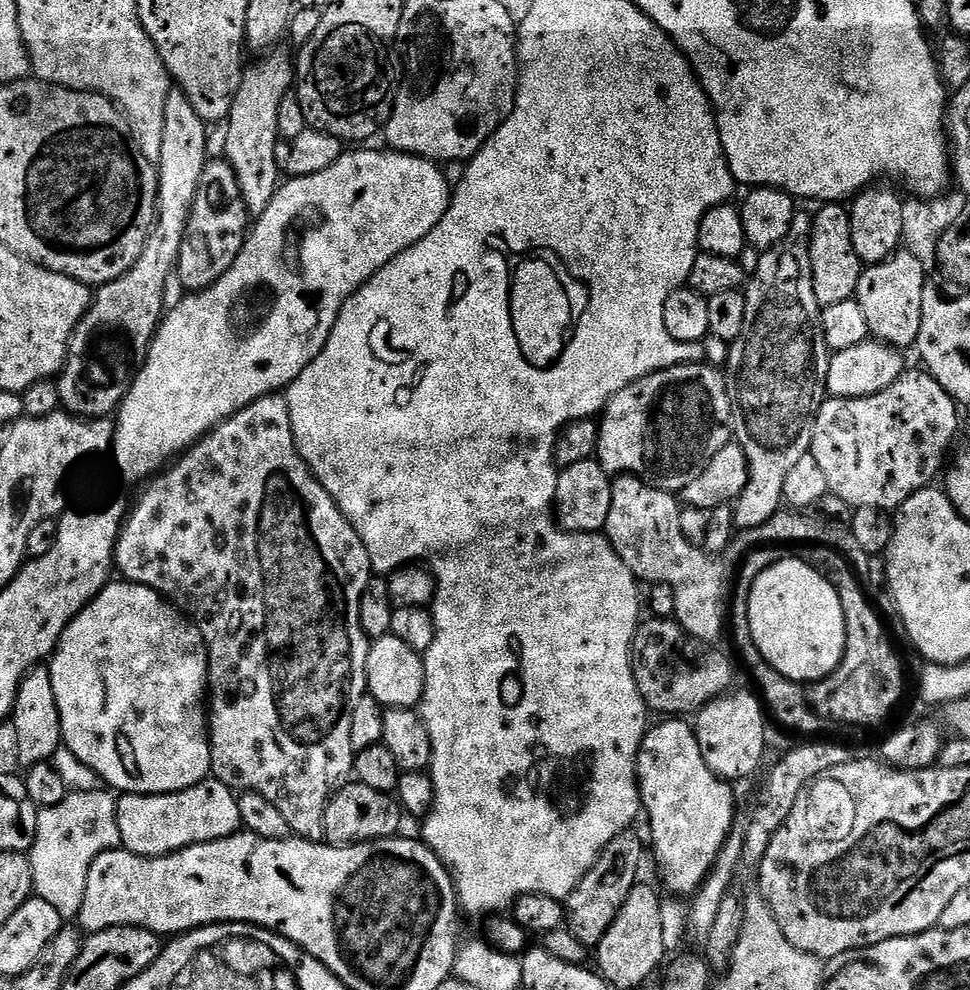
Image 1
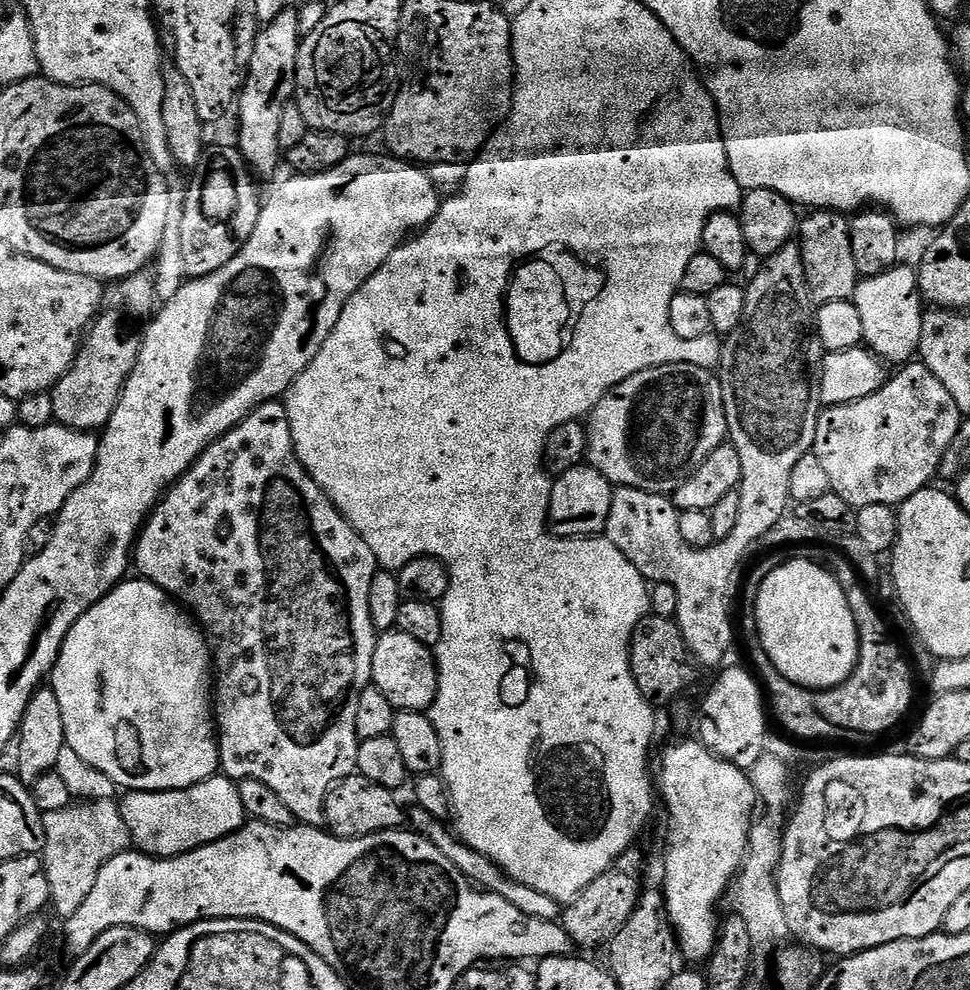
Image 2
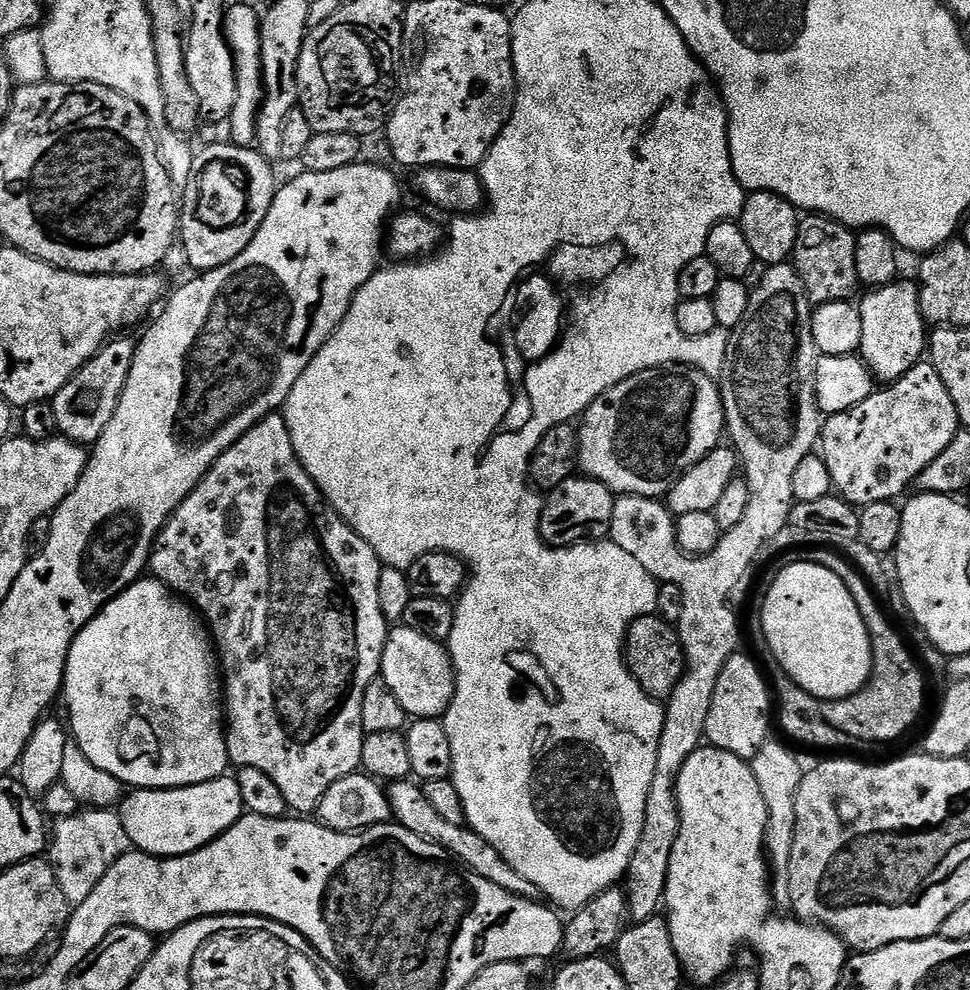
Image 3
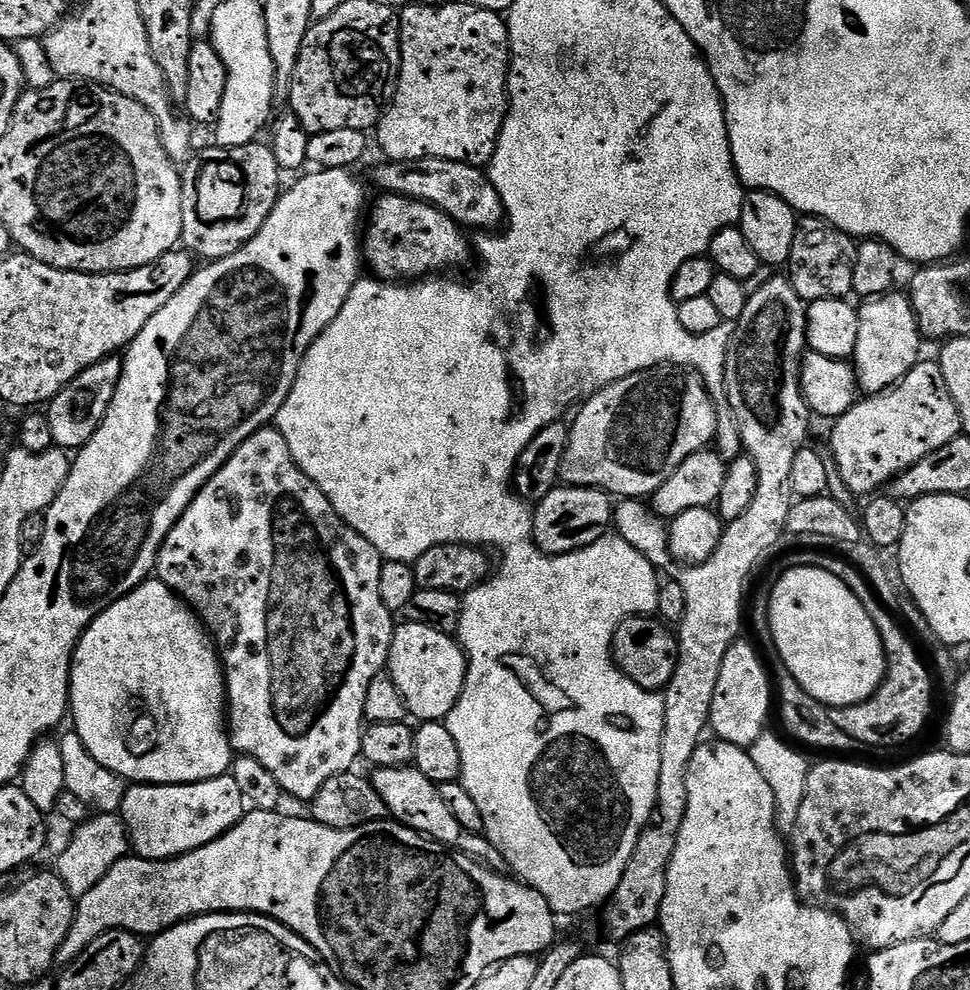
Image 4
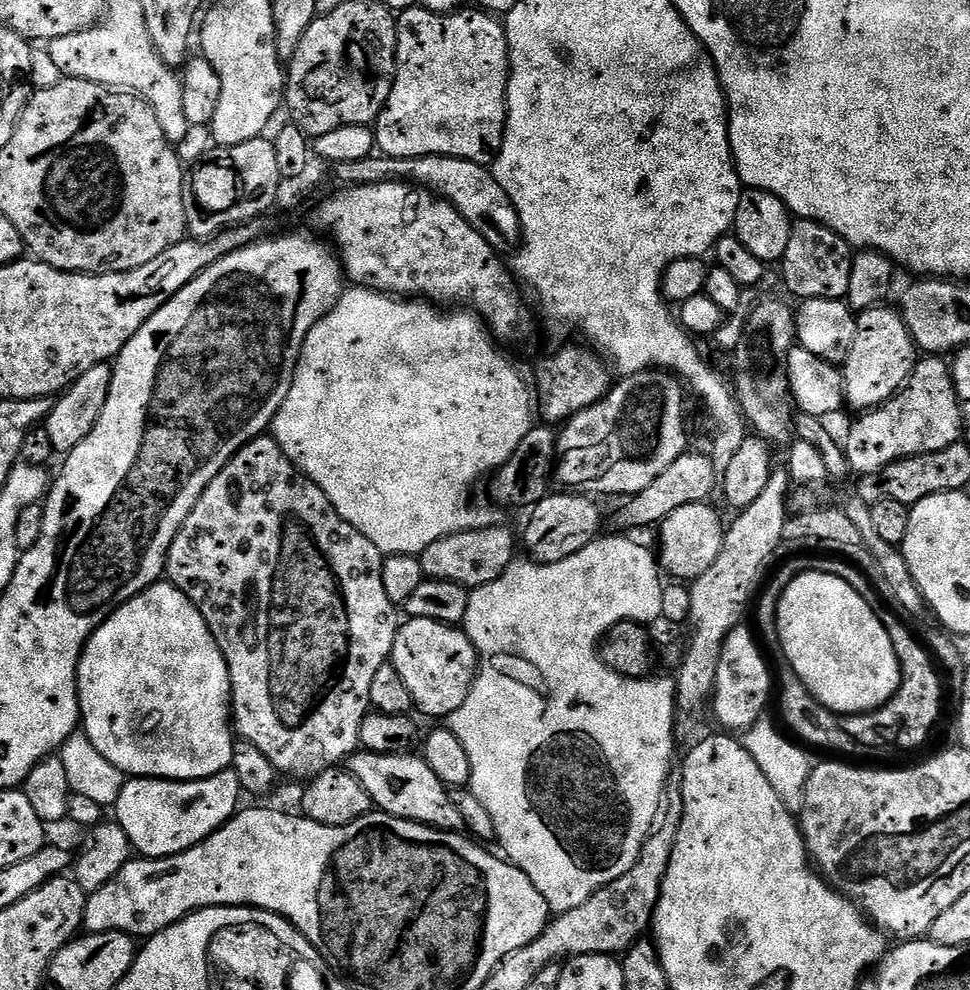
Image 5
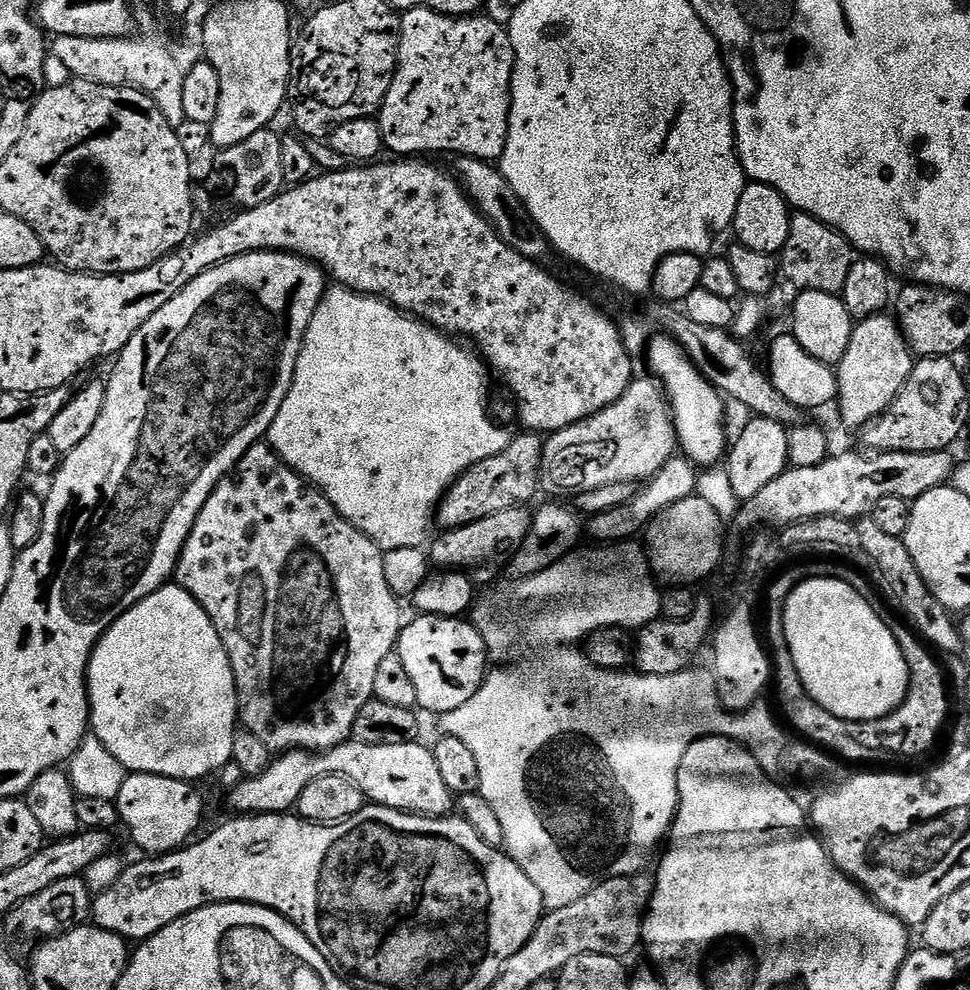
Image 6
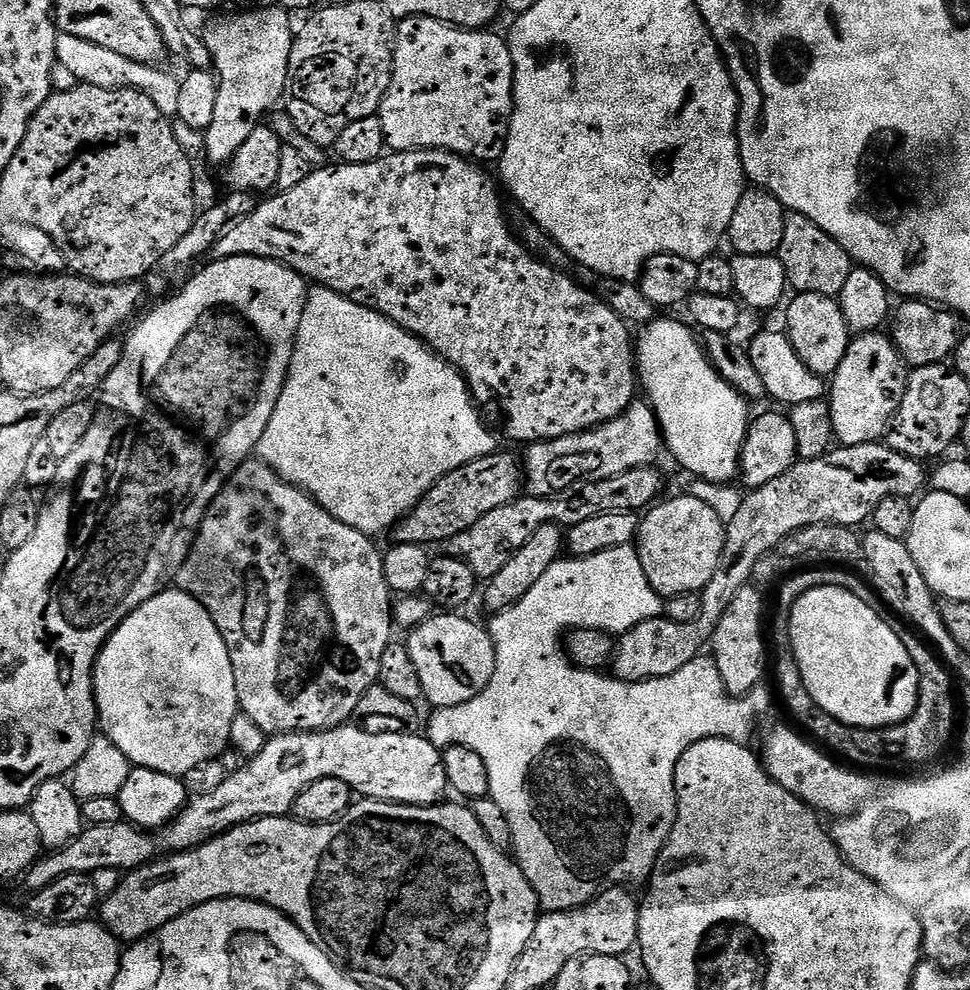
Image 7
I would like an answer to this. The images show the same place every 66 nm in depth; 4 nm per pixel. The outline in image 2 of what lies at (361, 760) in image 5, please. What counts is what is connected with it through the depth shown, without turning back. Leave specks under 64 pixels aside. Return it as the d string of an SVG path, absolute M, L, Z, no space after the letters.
M413 807L411 811L411 827L419 832L421 836L431 840L434 846L438 846L438 850L442 850L442 854L446 854L446 858L450 858L450 862L454 862L454 866L458 866L461 874L472 881L476 887L483 888L485 892L493 892L502 898L506 898L506 902L510 902L510 906L518 906L518 910L522 910L524 914L530 914L532 918L554 921L561 919L562 905L554 898L550 898L550 894L542 894L542 890L534 890L534 886L526 886L522 882L510 878L490 858L486 858L482 854L473 852L471 848L467 848L449 829L448 833L444 829L445 825L441 821L435 820L430 814L426 814L426 810Z

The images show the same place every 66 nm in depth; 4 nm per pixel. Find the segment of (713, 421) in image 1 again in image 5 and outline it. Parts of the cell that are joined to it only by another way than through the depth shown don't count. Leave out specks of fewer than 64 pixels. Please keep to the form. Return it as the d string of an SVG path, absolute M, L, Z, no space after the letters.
M649 370L625 376L617 381L597 404L582 410L559 429L554 465L554 480L557 485L560 483L565 489L575 490L580 494L595 494L597 497L636 496L646 490L646 486L650 486L650 482L654 482L658 474L674 466L680 455L689 451L685 385L673 373L667 370Z

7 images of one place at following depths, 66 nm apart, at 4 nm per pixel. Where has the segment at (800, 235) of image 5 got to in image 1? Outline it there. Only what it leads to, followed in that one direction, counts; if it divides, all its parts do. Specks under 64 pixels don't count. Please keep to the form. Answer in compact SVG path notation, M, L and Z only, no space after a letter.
M828 202L811 217L812 234L808 237L810 266L814 282L814 298L821 309L838 306L838 302L853 299L858 290L862 265L854 254L854 242L850 238L850 211L843 203Z

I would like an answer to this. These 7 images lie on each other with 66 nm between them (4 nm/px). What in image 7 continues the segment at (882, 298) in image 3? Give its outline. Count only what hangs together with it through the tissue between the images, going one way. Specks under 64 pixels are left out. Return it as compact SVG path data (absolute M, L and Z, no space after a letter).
M883 331L859 333L849 343L842 366L830 378L833 437L846 448L883 441L906 394L909 375L891 335Z

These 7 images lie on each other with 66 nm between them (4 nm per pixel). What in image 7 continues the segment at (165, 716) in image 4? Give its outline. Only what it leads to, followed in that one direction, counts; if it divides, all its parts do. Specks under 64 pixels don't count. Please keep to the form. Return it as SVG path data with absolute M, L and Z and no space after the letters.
M161 590L156 593L154 598L150 598L142 606L138 606L138 610L130 613L114 630L112 637L104 643L104 649L101 650L100 657L96 659L94 673L96 714L103 735L108 736L110 742L114 742L114 746L118 746L118 750L122 750L122 754L126 754L129 765L158 770L162 774L184 778L187 777L187 772L202 767L207 760L214 759L223 748L229 747L230 726L238 714L238 705L236 703L236 687L234 686L234 666L230 662L230 650L226 650L226 642L222 638L218 626L214 626L214 618L210 618L208 611L190 594L179 590L168 591Z

